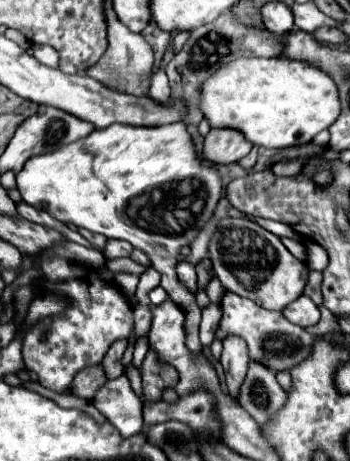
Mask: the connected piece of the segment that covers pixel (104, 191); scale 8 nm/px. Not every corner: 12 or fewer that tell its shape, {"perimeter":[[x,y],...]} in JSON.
{"perimeter":[[182,122],[112,124],[26,160],[16,188],[64,224],[176,256],[222,196]]}

